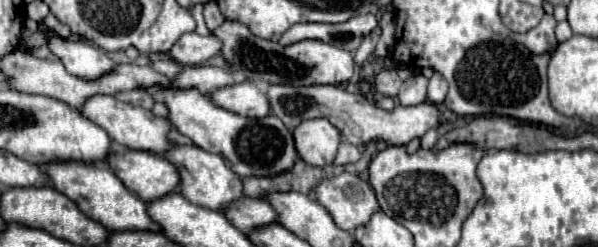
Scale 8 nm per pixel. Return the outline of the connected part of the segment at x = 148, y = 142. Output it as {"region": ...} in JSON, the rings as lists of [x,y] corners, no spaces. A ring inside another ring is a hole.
{"region":[[[97,94],[97,98],[89,98],[89,102],[81,106],[81,114],[85,114],[85,118],[89,118],[91,122],[97,122],[97,126],[101,126],[109,134],[109,138],[113,138],[113,142],[123,144],[131,150],[163,154],[165,150],[171,148],[171,142],[167,140],[167,132],[171,130],[171,124],[167,118],[157,118],[151,114],[151,110],[119,102],[115,96]]]}

